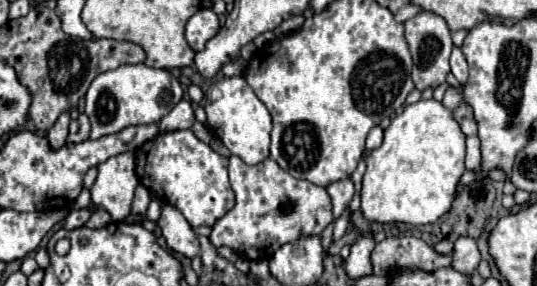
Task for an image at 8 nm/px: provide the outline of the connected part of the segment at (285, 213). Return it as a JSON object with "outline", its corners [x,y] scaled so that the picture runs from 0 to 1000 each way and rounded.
{"outline":[[[428,545],[425,608],[439,713],[399,783],[391,818],[399,860],[425,860],[462,909],[507,902],[525,853],[562,825],[596,825],[618,776],[618,706],[607,657],[533,608],[507,552],[462,580],[443,545]]]}

